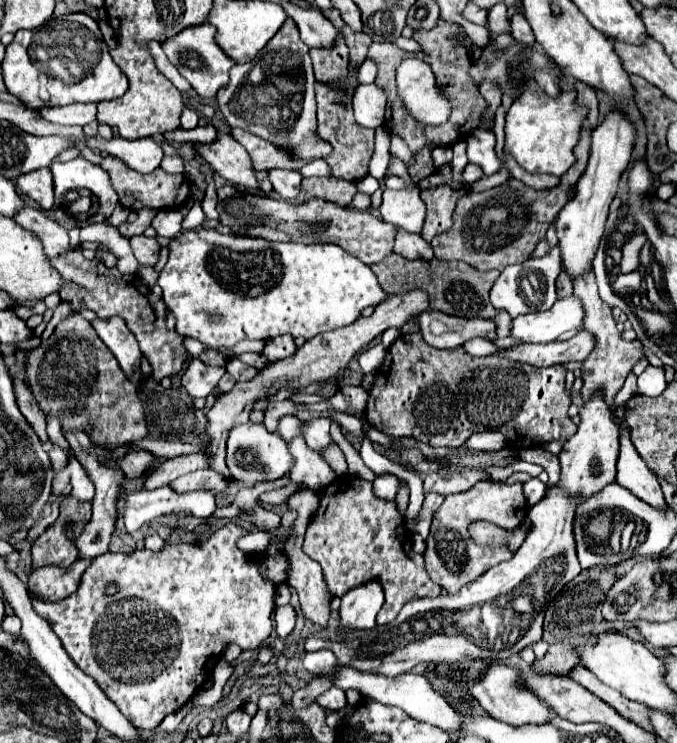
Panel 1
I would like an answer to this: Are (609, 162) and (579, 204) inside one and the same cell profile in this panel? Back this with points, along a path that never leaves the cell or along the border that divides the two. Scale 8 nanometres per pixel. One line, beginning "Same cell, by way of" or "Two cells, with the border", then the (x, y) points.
Same cell, by way of (590, 206)

